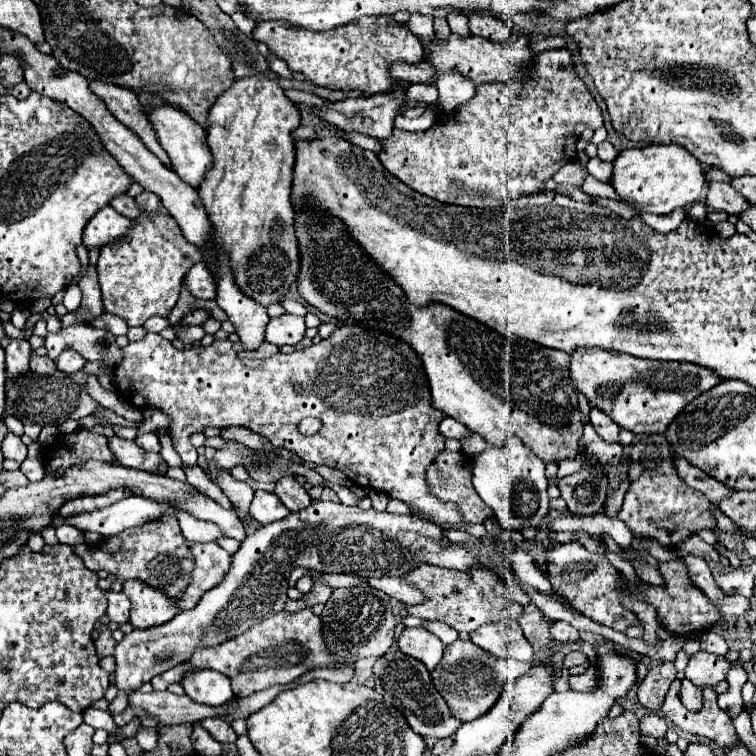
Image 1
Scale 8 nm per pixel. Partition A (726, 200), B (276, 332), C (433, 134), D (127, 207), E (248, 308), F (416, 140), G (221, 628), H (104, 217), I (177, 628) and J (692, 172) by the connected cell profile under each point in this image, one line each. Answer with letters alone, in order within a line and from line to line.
A
B
C F
D
E
G I
H
J

